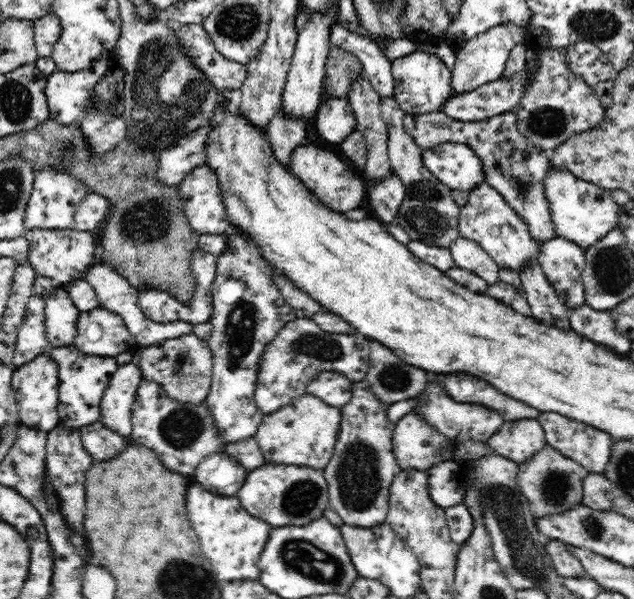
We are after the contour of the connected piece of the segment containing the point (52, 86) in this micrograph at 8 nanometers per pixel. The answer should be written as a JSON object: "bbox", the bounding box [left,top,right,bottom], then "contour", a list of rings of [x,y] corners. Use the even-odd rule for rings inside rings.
{"bbox":[46,56,114,125],"contour":[[[114,56],[109,60],[96,61],[89,68],[65,72],[56,71],[48,75],[46,98],[50,118],[64,125],[80,119],[92,97],[94,87],[104,78],[106,71],[114,64]]]}

